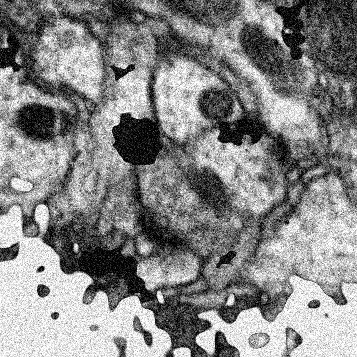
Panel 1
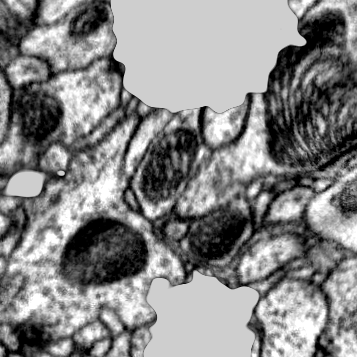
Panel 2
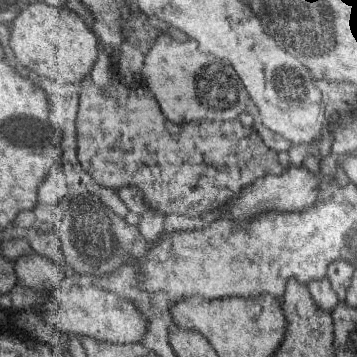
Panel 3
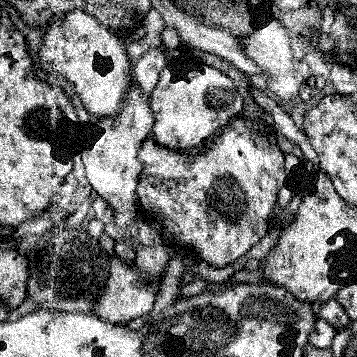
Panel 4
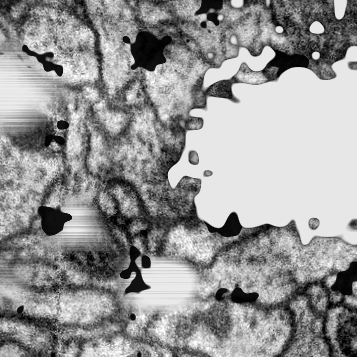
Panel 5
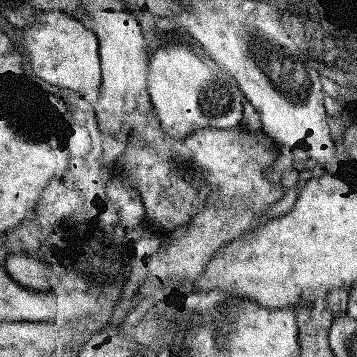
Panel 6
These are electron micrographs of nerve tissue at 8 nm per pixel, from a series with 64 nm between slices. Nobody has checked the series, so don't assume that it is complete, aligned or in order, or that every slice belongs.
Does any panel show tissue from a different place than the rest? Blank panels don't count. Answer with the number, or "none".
2

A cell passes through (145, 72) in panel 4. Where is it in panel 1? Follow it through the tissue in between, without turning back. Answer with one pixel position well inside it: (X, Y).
(146, 49)

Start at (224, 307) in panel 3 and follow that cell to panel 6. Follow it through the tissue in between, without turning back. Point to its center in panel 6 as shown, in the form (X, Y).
(240, 340)

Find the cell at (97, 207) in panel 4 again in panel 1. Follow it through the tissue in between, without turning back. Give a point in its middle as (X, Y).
(120, 209)

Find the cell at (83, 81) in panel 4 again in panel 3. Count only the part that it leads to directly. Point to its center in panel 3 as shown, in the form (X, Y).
(53, 42)

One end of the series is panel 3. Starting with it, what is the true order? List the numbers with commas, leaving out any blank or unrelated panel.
3, 5, 6, 1, 4

